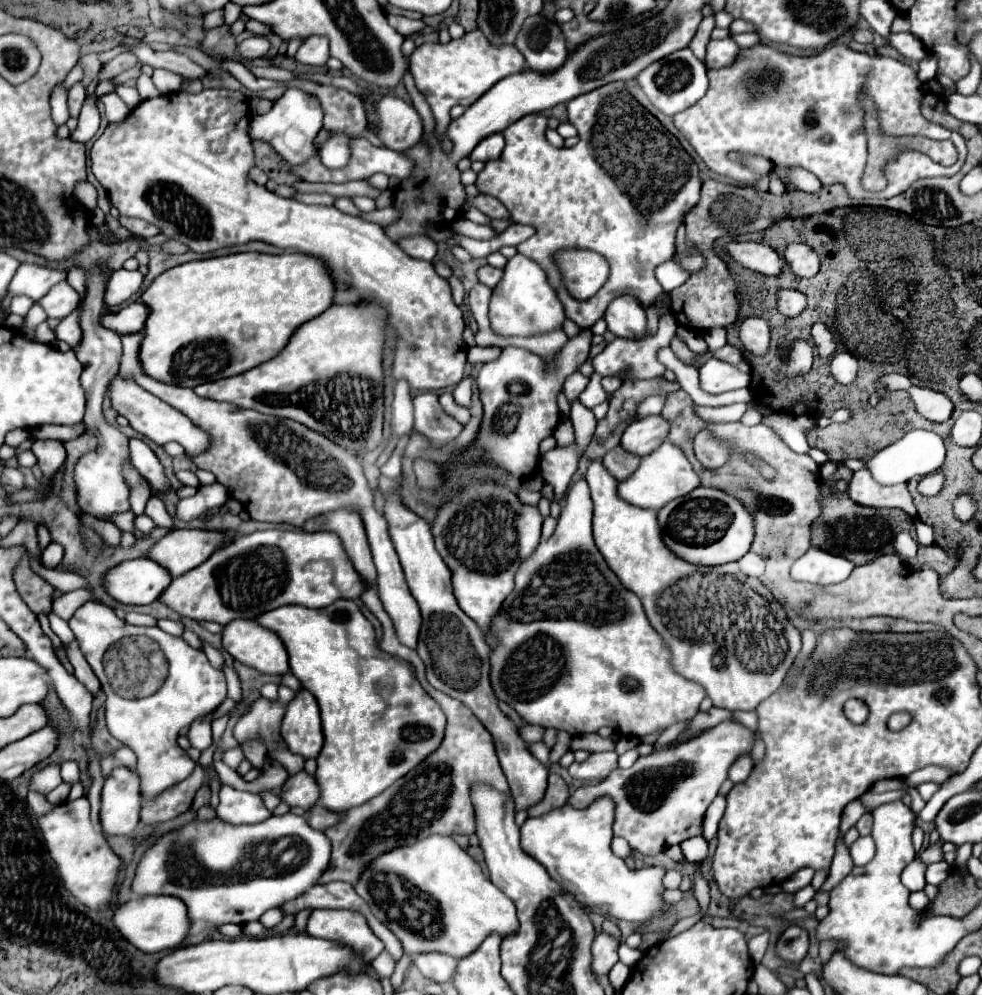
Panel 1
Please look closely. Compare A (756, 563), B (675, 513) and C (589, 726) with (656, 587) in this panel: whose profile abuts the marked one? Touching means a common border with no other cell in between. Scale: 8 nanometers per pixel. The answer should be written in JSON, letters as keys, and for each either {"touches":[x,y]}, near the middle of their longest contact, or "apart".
{"A":{"touches":[746,573]},"B":{"touches":[682,557]},"C":{"touches":[636,594]}}

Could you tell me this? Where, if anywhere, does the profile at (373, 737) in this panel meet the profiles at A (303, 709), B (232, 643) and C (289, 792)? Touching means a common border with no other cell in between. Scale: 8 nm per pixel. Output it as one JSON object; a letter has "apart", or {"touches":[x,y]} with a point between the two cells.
{"A":{"touches":[320,718]},"B":{"touches":[278,637]},"C":{"touches":[318,787]}}

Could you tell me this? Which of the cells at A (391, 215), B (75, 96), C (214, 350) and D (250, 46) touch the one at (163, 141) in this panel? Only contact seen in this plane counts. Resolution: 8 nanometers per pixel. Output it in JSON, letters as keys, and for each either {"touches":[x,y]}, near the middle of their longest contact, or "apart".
{"A":{"touches":[372,222]},"B":"apart","C":{"touches":[325,262]},"D":"apart"}

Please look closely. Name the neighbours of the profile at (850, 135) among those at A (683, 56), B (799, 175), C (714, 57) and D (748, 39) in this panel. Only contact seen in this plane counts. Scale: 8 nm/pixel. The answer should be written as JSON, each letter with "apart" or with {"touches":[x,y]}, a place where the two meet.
{"A":{"touches":[699,99]},"B":{"touches":[804,169]},"C":{"touches":[726,65]},"D":{"touches":[752,46]}}

